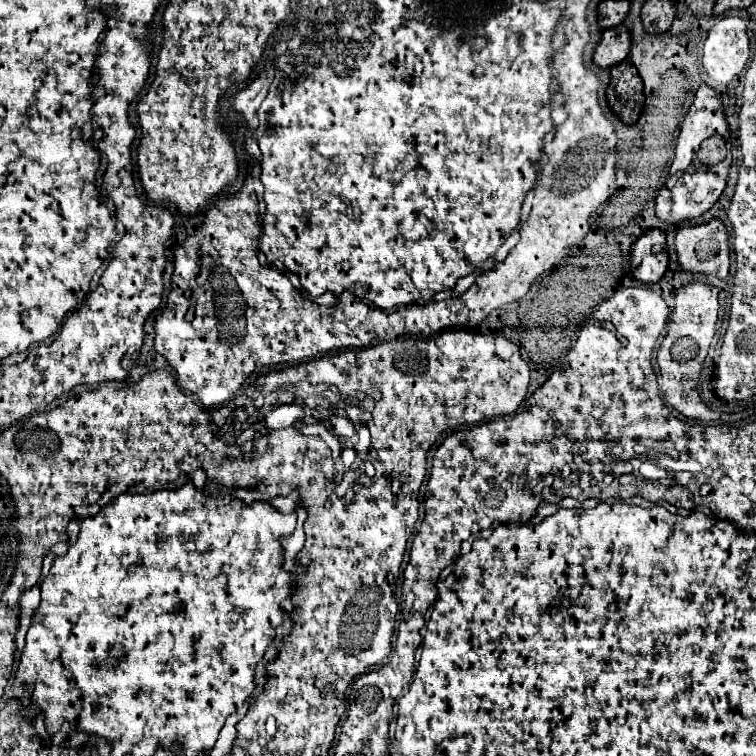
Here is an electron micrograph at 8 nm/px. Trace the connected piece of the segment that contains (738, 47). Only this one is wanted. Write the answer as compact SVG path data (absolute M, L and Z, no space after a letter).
M722 17L708 33L704 41L702 65L706 75L726 85L738 77L750 57L750 39L742 17Z

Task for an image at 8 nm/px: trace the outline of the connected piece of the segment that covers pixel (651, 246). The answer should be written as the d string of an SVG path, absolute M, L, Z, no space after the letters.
M660 229L646 231L630 249L630 275L640 283L658 283L666 263L666 237Z

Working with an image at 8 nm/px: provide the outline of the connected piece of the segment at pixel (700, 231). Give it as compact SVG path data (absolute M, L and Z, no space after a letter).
M710 221L694 227L682 227L676 233L678 267L684 273L704 273L718 279L728 277L730 247L722 221Z

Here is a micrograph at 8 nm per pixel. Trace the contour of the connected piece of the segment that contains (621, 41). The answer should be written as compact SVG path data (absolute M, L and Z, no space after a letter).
M616 25L602 33L602 39L596 45L592 59L600 69L608 69L624 61L628 57L628 51L630 51L630 33L622 25Z

